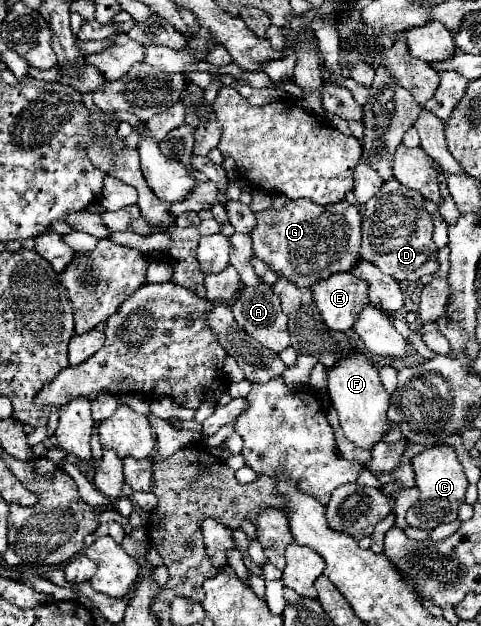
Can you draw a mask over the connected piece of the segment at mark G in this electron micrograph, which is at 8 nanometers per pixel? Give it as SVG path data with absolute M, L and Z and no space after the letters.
M297 199L297 201L287 201L283 209L269 207L265 211L259 211L255 217L257 217L257 227L251 231L255 255L263 259L277 275L287 277L299 287L311 287L333 273L351 271L353 265L359 261L357 253L361 247L361 215L359 209L351 207L349 201L345 199L327 207L321 207L311 199Z

